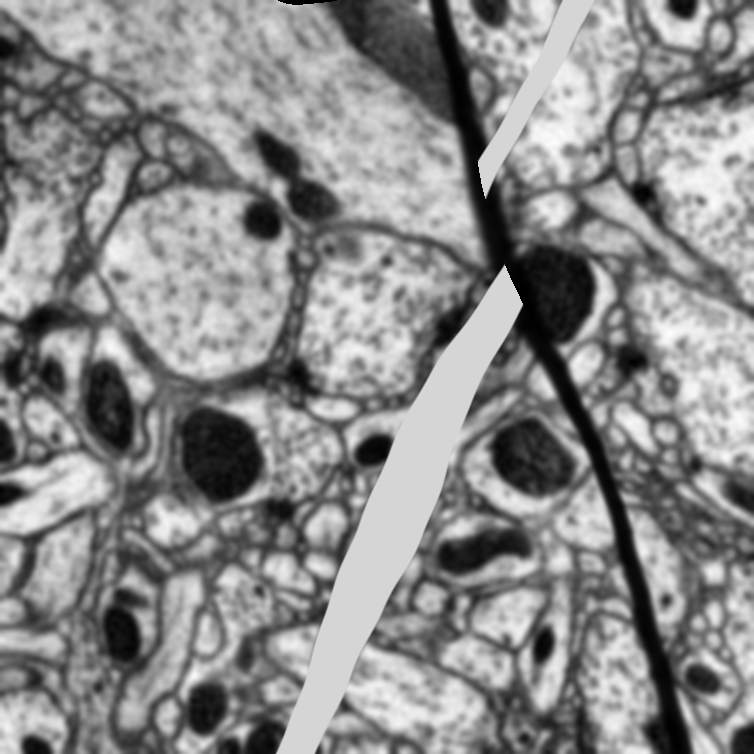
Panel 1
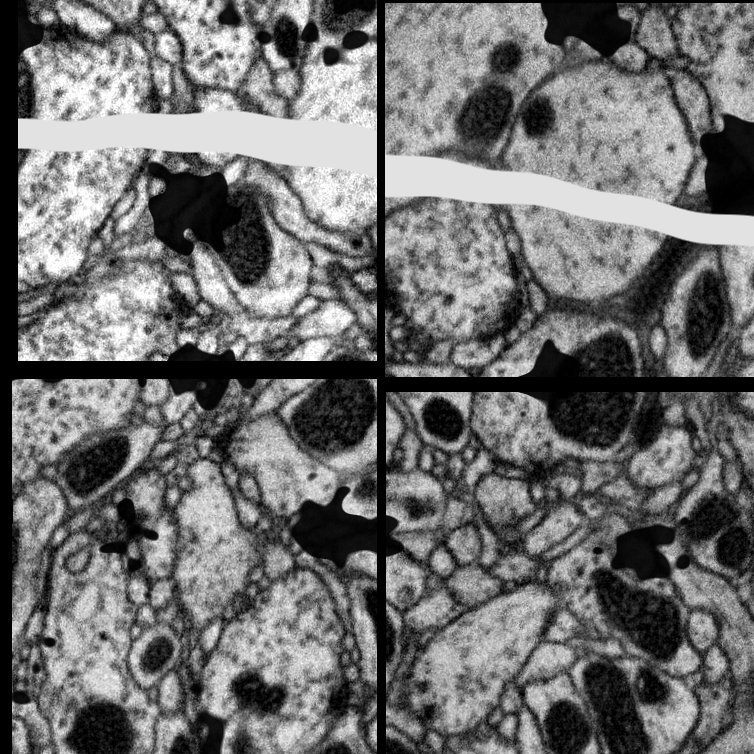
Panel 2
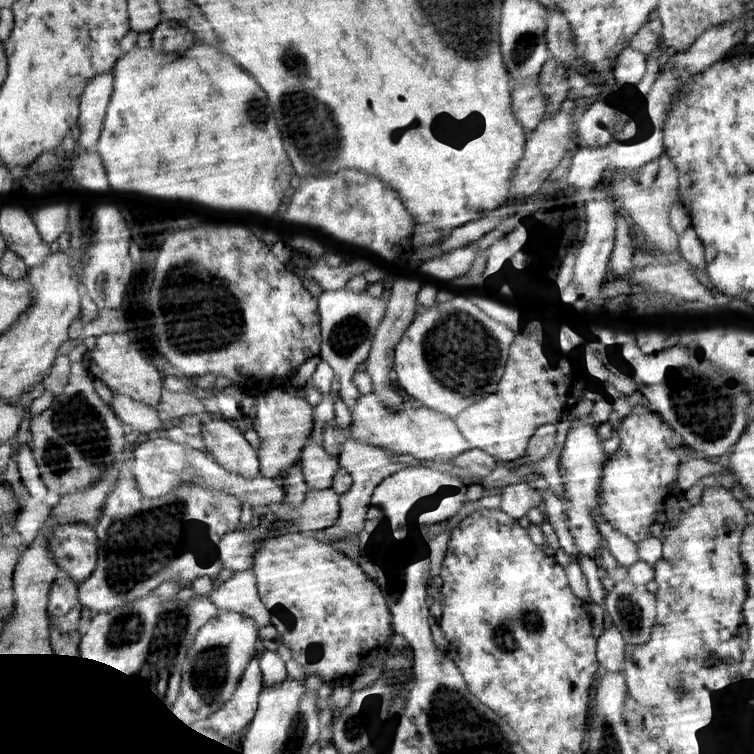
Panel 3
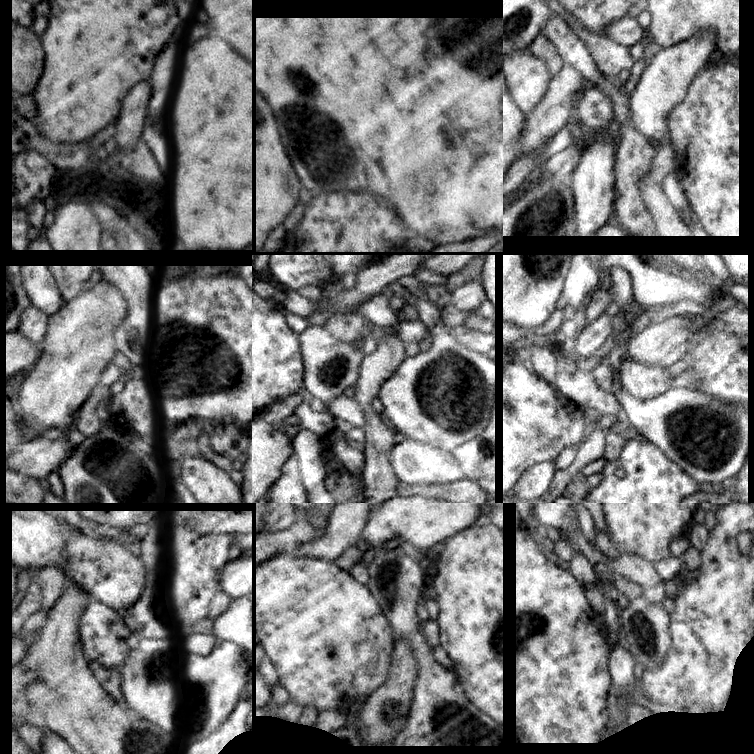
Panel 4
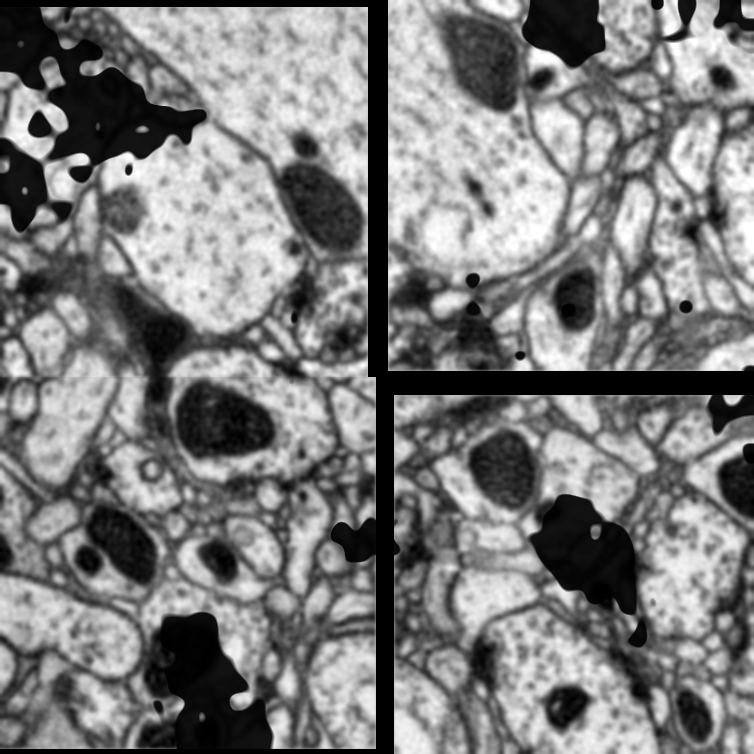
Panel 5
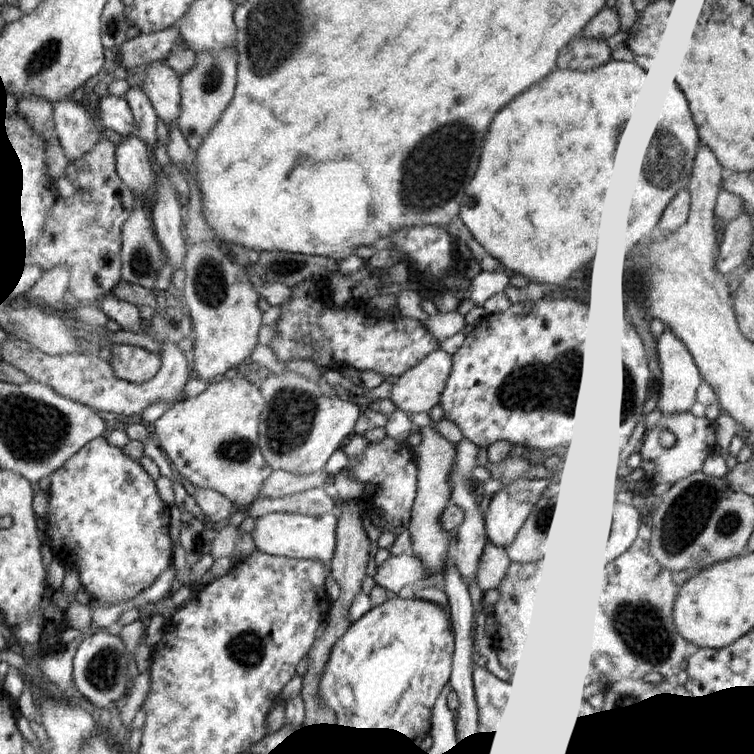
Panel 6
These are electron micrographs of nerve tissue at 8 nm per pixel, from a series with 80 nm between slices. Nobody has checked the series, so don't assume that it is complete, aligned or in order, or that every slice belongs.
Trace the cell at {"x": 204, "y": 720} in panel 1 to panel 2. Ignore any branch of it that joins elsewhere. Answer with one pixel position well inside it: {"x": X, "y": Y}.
{"x": 646, "y": 615}

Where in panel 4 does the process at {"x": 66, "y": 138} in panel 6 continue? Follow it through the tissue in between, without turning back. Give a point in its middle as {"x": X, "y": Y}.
{"x": 664, "y": 84}

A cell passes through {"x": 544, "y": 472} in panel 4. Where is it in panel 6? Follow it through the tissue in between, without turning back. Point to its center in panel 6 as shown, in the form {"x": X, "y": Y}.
{"x": 214, "y": 509}

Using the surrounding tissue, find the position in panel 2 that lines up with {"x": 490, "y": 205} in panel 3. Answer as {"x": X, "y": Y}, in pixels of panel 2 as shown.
{"x": 307, "y": 221}

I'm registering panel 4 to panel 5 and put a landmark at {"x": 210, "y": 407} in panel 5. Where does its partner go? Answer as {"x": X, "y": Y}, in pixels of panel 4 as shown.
{"x": 179, "y": 349}

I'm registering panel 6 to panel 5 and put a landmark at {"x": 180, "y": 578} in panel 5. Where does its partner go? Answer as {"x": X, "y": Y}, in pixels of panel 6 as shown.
{"x": 640, "y": 545}

